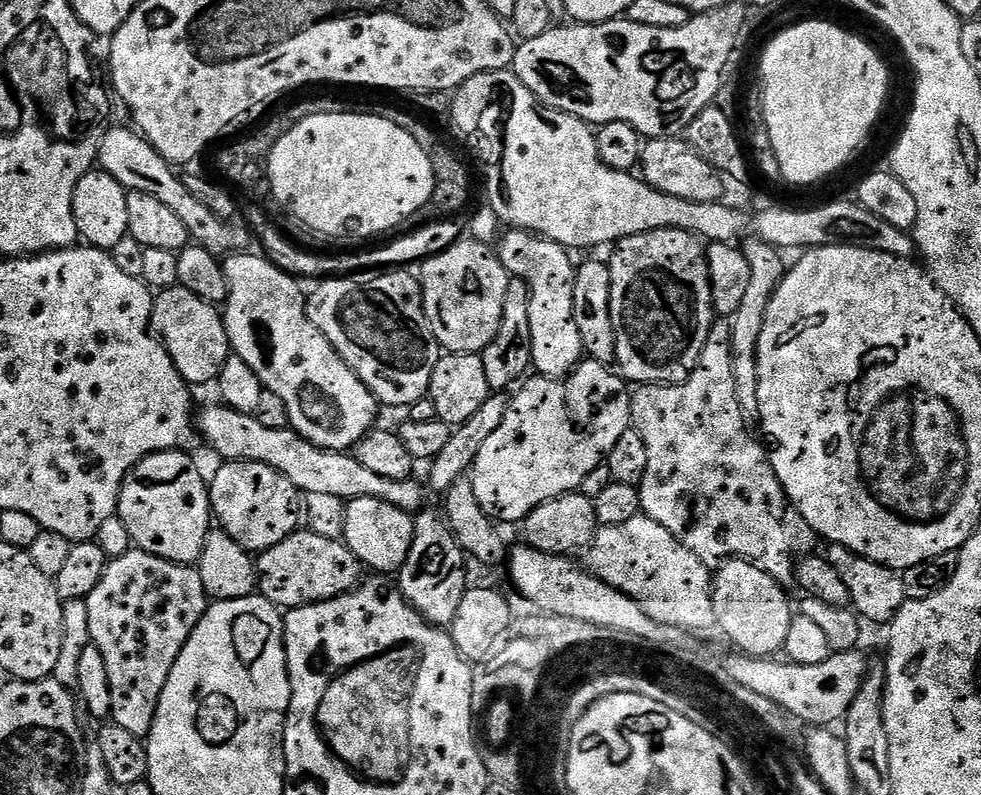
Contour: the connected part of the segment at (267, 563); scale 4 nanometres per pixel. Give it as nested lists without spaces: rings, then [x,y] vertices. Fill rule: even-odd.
[[[309,530],[290,534],[290,538],[278,542],[278,546],[270,546],[270,550],[259,553],[255,561],[259,595],[281,610],[301,608],[341,596],[352,591],[362,580],[362,565],[343,539],[331,540]]]

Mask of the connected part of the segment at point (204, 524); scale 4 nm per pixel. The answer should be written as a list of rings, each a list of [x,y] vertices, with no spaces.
[[[155,452],[142,462],[133,466],[120,491],[120,507],[118,520],[124,523],[128,536],[135,547],[144,552],[154,554],[158,558],[166,558],[175,564],[195,565],[199,561],[204,543],[214,524],[212,503],[208,500],[209,485],[206,476],[200,473],[193,457],[186,452]]]

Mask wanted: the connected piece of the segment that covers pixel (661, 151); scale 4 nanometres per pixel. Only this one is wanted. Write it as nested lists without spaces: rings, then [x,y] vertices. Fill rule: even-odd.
[[[675,136],[648,140],[640,152],[638,172],[644,183],[654,190],[674,198],[686,198],[686,202],[714,202],[715,200],[720,200],[723,197],[724,182],[726,183],[725,177],[706,158],[700,156],[687,139]]]

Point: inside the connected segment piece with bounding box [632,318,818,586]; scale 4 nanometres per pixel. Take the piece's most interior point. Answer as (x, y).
(707, 480)

